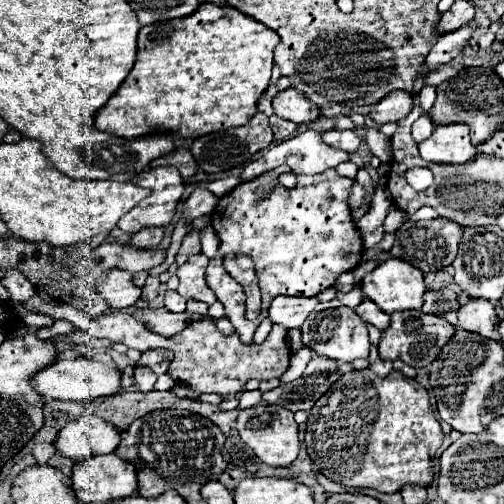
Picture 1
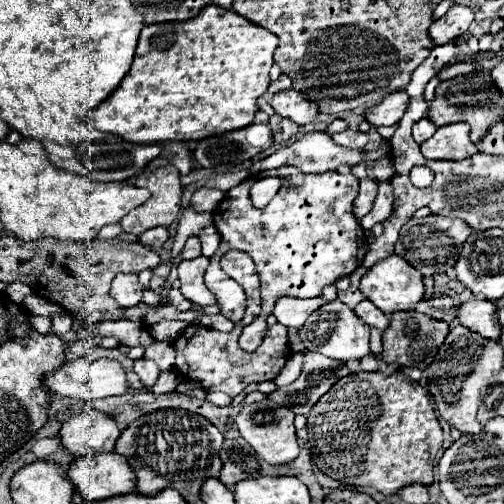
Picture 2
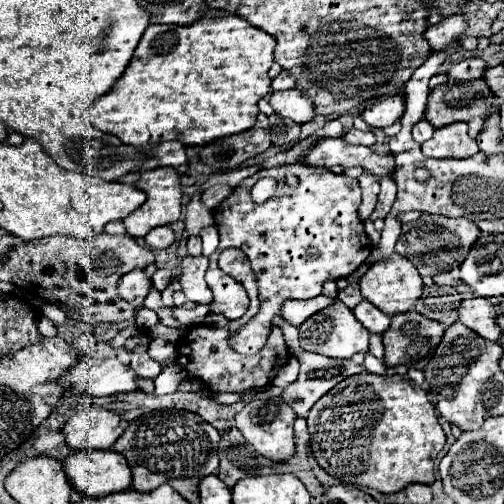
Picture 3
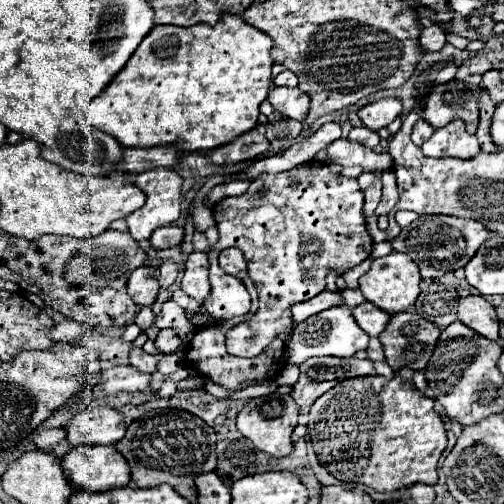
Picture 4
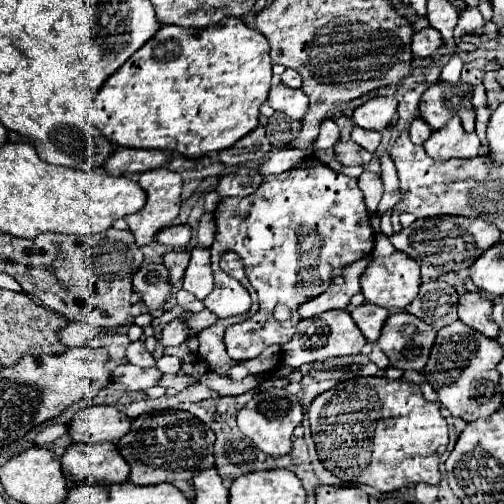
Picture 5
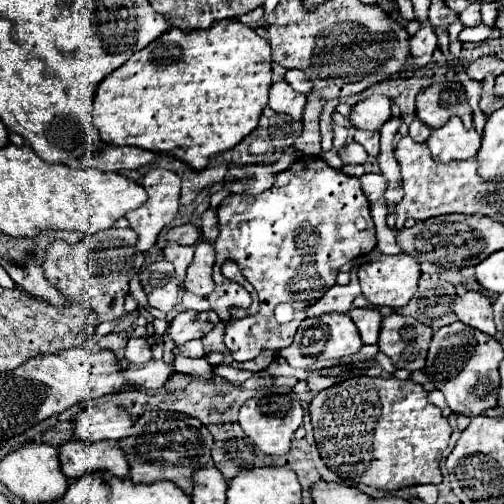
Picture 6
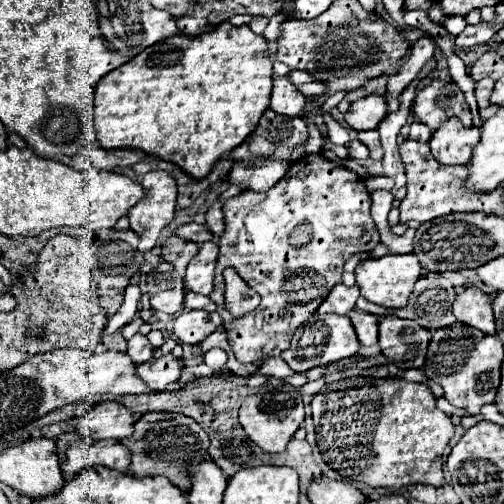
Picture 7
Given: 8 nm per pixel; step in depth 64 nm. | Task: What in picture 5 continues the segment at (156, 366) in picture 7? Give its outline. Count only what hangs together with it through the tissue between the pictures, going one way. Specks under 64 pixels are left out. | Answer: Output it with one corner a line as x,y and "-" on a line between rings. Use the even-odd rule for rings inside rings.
128,364
124,368
124,374
112,374
112,386
118,388
126,388
126,390
148,390
152,386
158,384
160,380
160,370
156,366
152,368
136,368
132,364

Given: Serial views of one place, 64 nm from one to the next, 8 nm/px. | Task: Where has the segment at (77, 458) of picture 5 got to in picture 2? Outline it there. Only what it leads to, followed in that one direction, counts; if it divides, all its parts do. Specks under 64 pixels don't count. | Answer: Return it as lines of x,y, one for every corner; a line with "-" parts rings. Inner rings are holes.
116,452
74,458
70,464
68,476
72,480
75,491
83,500
104,500
104,498
112,498
116,494
136,492
136,476
134,476
128,460
124,460
124,456
120,456

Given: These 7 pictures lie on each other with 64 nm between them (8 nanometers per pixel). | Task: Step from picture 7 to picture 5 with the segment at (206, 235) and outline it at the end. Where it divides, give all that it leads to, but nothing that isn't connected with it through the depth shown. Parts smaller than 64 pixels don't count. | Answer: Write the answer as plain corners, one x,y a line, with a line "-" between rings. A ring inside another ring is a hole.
184,224
184,226
168,226
168,228
162,228
154,240
158,244
162,244
164,248
172,250
172,248
186,248
188,242
190,242
190,226

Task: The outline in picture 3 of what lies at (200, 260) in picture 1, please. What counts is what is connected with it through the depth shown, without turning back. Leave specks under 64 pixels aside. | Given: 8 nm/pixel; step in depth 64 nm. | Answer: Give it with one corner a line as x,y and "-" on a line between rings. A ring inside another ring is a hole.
186,256
180,262
180,284
182,284
182,292
186,294
188,300
196,302
196,304
210,304
212,302
212,292
204,282
204,272
208,268
208,258
204,256

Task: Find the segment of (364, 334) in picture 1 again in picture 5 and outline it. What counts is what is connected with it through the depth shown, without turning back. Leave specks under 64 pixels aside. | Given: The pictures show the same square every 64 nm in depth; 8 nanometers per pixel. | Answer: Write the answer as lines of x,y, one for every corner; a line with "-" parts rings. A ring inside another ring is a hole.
328,310
316,318
298,322
298,330
294,338
282,346
282,358
292,368
300,368
302,364
308,364
312,360
326,360
332,356
358,354
366,342
368,340
362,336
360,328
354,324
348,310

